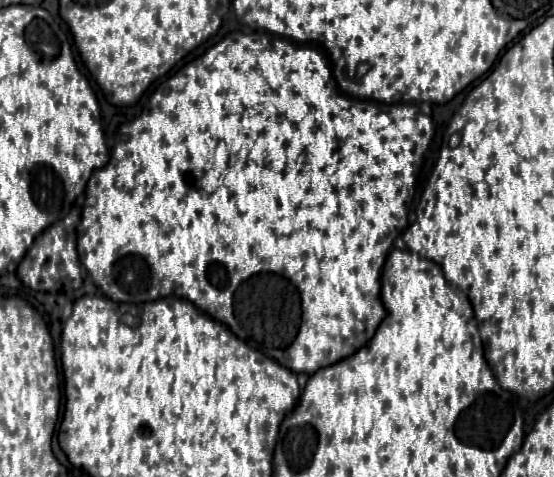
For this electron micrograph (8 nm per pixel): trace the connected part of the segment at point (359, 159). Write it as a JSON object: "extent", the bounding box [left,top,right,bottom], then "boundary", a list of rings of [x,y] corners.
{"extent":[77,32,433,374],"boundary":[[[231,32],[163,80],[149,96],[149,114],[121,126],[107,166],[93,172],[85,188],[85,204],[77,226],[77,252],[82,267],[113,302],[145,304],[167,296],[191,298],[199,310],[223,322],[251,348],[277,360],[293,372],[313,374],[365,346],[385,310],[379,300],[379,274],[395,238],[407,228],[415,178],[433,138],[433,122],[417,104],[383,104],[365,98],[341,96],[329,60],[313,46],[293,42],[271,32]]]}

